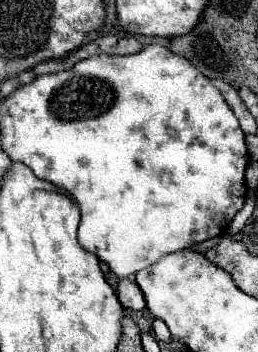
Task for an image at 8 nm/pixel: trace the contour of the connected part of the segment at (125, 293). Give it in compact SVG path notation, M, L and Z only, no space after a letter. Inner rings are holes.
M122 278L122 280L118 282L116 294L118 294L120 304L122 304L124 308L128 308L128 310L144 310L144 306L146 306L144 296L142 296L142 292L140 292L140 288L138 288L138 284L136 284L134 280Z

